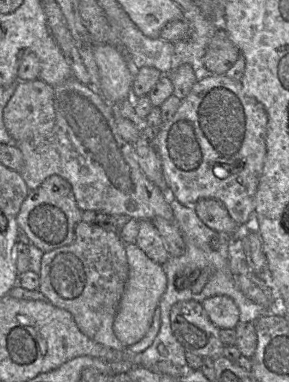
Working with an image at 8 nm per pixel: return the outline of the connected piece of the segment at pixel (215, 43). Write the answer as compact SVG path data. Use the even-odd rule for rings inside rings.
M219 28L208 44L203 63L212 74L224 75L236 62L239 54L226 31Z

